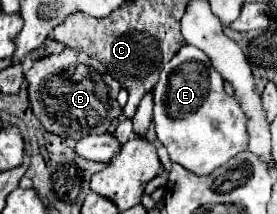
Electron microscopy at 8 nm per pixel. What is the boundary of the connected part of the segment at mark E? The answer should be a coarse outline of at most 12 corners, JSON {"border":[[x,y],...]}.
{"border":[[200,49],[154,85],[172,163],[208,175],[246,149],[246,117]]}

